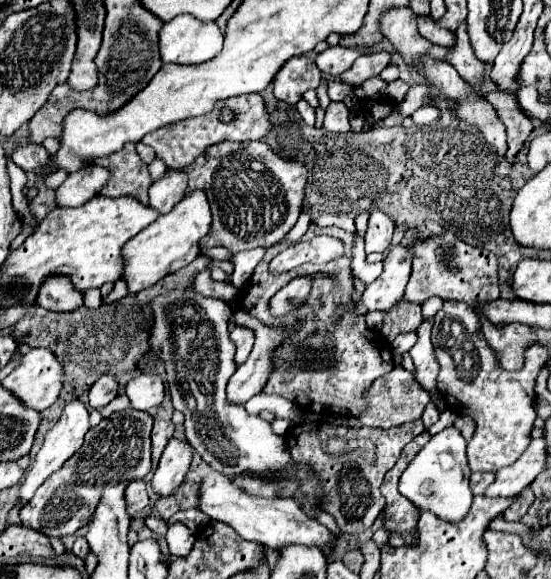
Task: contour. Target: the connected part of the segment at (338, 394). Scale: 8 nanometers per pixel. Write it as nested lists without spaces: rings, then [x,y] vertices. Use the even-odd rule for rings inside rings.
[[[311,224],[307,233],[303,235],[303,239],[312,239],[315,235],[333,235],[333,237],[339,237],[343,243],[345,243],[345,255],[337,261],[331,261],[331,263],[323,263],[323,265],[301,265],[297,269],[283,273],[283,275],[277,275],[273,277],[267,269],[269,261],[281,253],[287,245],[287,241],[281,241],[277,243],[275,247],[267,249],[265,257],[261,259],[261,263],[257,265],[251,281],[245,285],[243,293],[241,293],[241,301],[237,303],[237,311],[243,311],[243,313],[249,313],[251,317],[255,319],[261,319],[263,325],[273,325],[273,327],[279,327],[283,325],[283,329],[289,329],[287,331],[287,337],[283,339],[283,345],[279,345],[273,353],[271,353],[271,359],[273,359],[273,369],[271,369],[271,375],[269,375],[269,381],[267,385],[263,387],[263,393],[267,395],[273,395],[273,393],[279,393],[275,387],[281,387],[281,395],[283,397],[293,397],[297,395],[299,399],[299,407],[301,409],[311,409],[313,407],[313,413],[333,413],[333,415],[357,415],[359,409],[361,409],[361,395],[363,391],[373,383],[373,379],[377,377],[383,377],[385,373],[389,373],[393,369],[393,355],[391,355],[391,345],[387,343],[385,337],[381,337],[381,333],[377,333],[375,337],[375,331],[367,327],[365,323],[365,315],[359,315],[357,319],[357,313],[351,313],[351,307],[353,307],[353,291],[355,291],[355,285],[353,285],[353,277],[351,277],[351,259],[353,259],[353,243],[355,243],[355,235],[353,233],[347,233],[339,227],[317,227]],[[315,273],[335,273],[335,281],[331,279],[315,279],[313,281],[313,291],[309,295],[309,303],[303,307],[303,323],[301,325],[295,325],[291,321],[291,317],[285,317],[283,321],[275,319],[269,315],[269,299],[287,283],[291,281],[293,277],[297,275],[315,275]],[[339,307],[345,307],[345,313],[339,315]],[[289,341],[295,343],[295,361],[291,363],[289,357],[283,357],[283,349],[285,345],[289,345]]]

